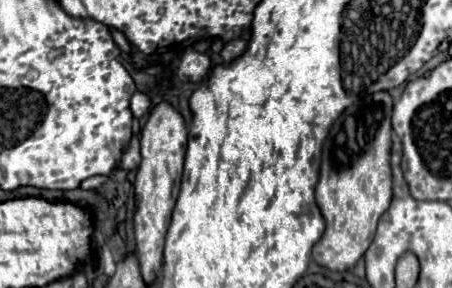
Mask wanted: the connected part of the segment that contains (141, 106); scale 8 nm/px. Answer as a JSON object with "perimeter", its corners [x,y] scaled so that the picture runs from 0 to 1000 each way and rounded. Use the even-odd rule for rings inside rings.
{"perimeter":[[[301,316],[288,347],[288,382],[299,410],[314,406],[334,368],[334,347],[321,319]]]}

